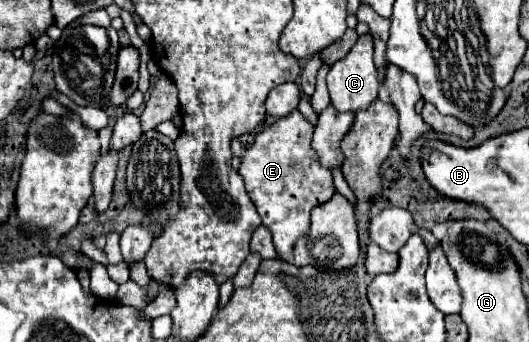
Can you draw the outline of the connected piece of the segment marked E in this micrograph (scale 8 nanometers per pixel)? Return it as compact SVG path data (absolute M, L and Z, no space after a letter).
M292 110L264 128L240 158L238 172L244 178L246 192L262 216L262 224L272 232L276 252L282 258L288 258L296 240L308 232L312 208L328 202L336 192L330 170L320 164L312 148L312 132L314 126L298 110Z

